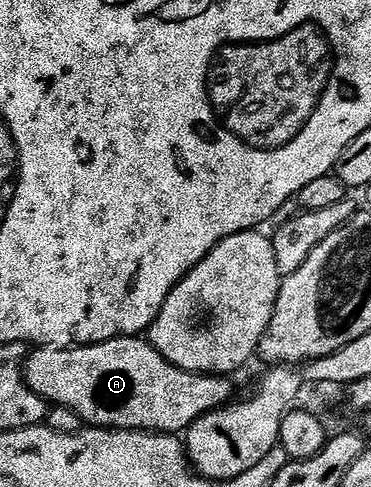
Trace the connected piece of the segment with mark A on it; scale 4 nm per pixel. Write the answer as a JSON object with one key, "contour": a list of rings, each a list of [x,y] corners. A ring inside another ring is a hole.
{"contour":[[[120,337],[118,339],[110,339],[104,343],[88,343],[86,345],[76,345],[73,347],[40,347],[32,350],[25,360],[25,378],[28,387],[35,395],[46,399],[48,404],[73,409],[73,413],[77,413],[77,417],[84,424],[91,427],[102,427],[104,429],[122,429],[124,431],[153,431],[156,433],[183,433],[188,427],[191,427],[203,415],[208,415],[211,411],[216,411],[218,407],[224,406],[232,398],[230,378],[221,375],[192,375],[185,369],[177,369],[177,365],[173,365],[169,361],[165,361],[165,357],[161,357],[161,353],[157,353],[157,349],[143,337]]]}

